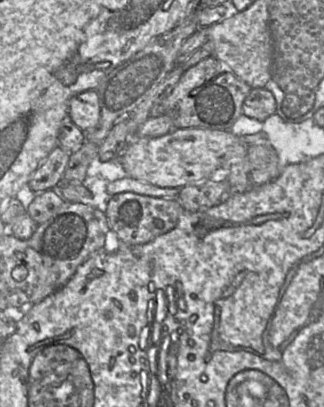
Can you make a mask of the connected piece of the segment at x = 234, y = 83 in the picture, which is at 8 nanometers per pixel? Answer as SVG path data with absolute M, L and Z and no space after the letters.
M213 56L207 57L186 70L179 82L165 99L165 114L169 116L176 129L207 128L230 130L237 118L242 115L242 106L252 88L234 75L222 62Z

